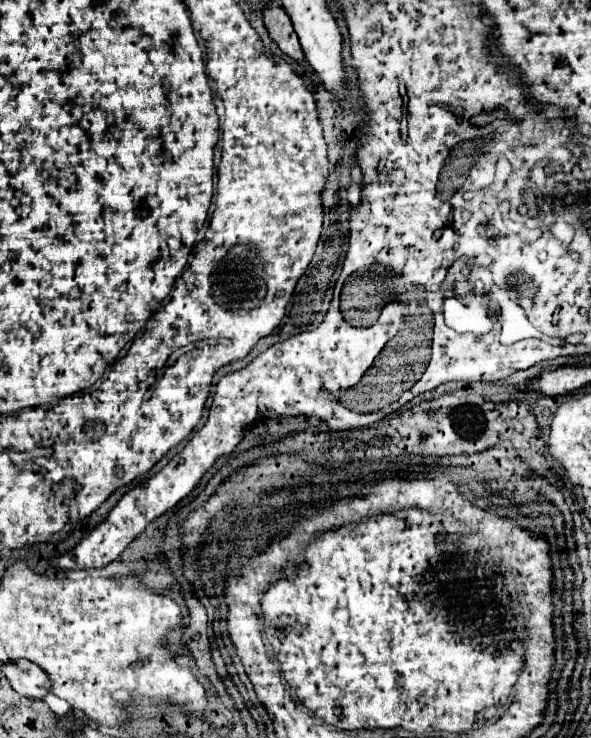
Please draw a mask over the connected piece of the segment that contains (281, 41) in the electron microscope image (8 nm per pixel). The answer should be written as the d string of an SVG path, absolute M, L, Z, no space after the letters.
M268 4L266 6L266 10L264 10L264 26L266 26L270 38L278 44L278 48L284 54L288 54L294 60L304 60L298 36L292 30L292 22L290 22L290 18L284 12L282 6L278 6L278 4Z

